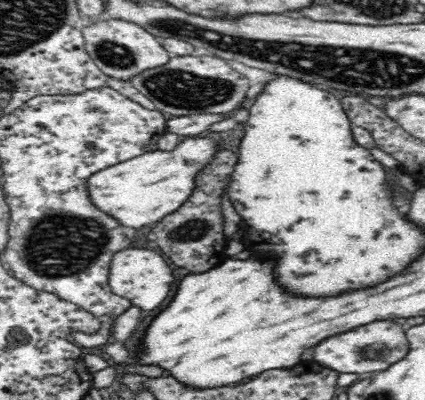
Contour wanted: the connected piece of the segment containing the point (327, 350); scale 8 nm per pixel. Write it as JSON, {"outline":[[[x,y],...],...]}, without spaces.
{"outline":[[[376,320],[363,326],[331,336],[323,340],[313,350],[313,360],[327,368],[345,374],[365,374],[365,372],[379,372],[399,362],[409,352],[409,341],[405,329],[392,320]]]}

